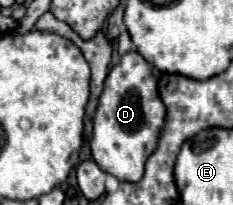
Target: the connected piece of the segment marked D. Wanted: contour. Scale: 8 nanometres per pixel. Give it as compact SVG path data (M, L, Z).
M132 50L120 58L104 80L104 90L94 116L90 149L94 162L118 180L138 182L144 176L148 156L158 146L166 118L166 106L158 94L158 78L160 70Z

